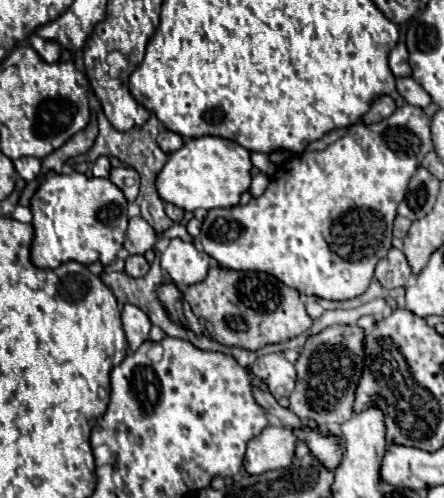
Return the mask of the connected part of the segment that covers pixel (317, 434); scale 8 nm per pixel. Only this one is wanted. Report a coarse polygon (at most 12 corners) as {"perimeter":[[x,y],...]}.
{"perimeter":[[316,426],[292,428],[310,454],[336,470],[342,460],[342,438],[322,434]]}

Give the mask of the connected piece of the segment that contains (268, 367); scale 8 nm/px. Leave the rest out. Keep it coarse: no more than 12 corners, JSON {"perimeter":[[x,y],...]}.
{"perimeter":[[282,354],[258,356],[250,366],[270,394],[290,396],[296,370]]}

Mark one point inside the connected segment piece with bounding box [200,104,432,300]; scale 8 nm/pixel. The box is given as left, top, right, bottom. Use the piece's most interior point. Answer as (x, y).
(314, 228)

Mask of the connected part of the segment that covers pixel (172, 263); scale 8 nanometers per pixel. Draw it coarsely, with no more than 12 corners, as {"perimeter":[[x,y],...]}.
{"perimeter":[[174,238],[160,262],[178,286],[206,278],[210,256]]}

